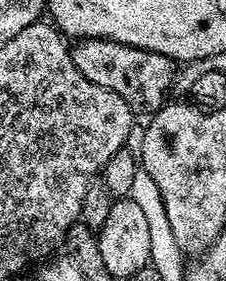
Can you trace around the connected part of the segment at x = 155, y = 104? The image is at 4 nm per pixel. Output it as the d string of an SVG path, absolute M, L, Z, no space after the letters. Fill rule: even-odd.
M88 37L75 45L78 46L73 46L72 52L76 67L80 67L80 75L92 79L92 83L100 87L108 87L108 91L116 91L135 114L152 115L167 104L166 92L171 92L176 76L176 62L171 57L103 37Z

